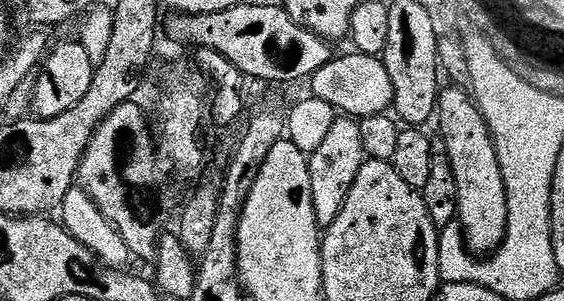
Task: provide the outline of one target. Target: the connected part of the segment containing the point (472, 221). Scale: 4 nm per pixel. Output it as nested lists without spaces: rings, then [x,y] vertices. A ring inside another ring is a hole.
[[[451,85],[440,88],[437,106],[437,135],[445,143],[445,151],[449,155],[449,167],[453,167],[453,175],[457,179],[457,224],[463,230],[463,240],[468,249],[475,255],[490,255],[498,249],[503,237],[507,234],[507,192],[501,175],[501,167],[495,150],[495,140],[491,137],[489,127],[481,115],[475,98],[466,88],[458,89]]]

